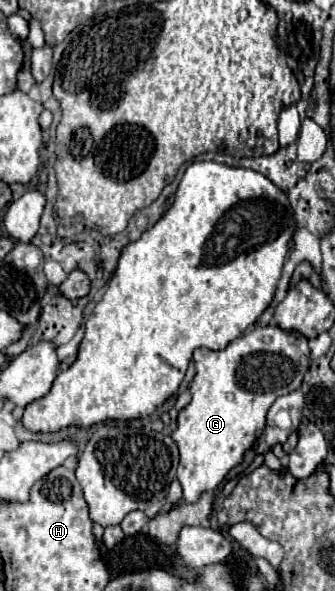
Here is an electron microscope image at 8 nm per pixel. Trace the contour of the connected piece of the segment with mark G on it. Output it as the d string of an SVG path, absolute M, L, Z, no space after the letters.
M278 325L254 327L250 335L238 337L228 343L226 349L196 349L194 351L196 377L190 383L192 401L178 415L178 427L172 433L174 443L180 451L180 463L176 469L176 477L184 489L184 503L196 503L204 491L220 489L226 475L232 467L240 465L244 453L254 445L260 437L260 431L266 423L266 411L270 405L290 391L296 391L302 385L302 379L310 367L310 349L308 339L300 333L286 333Z

